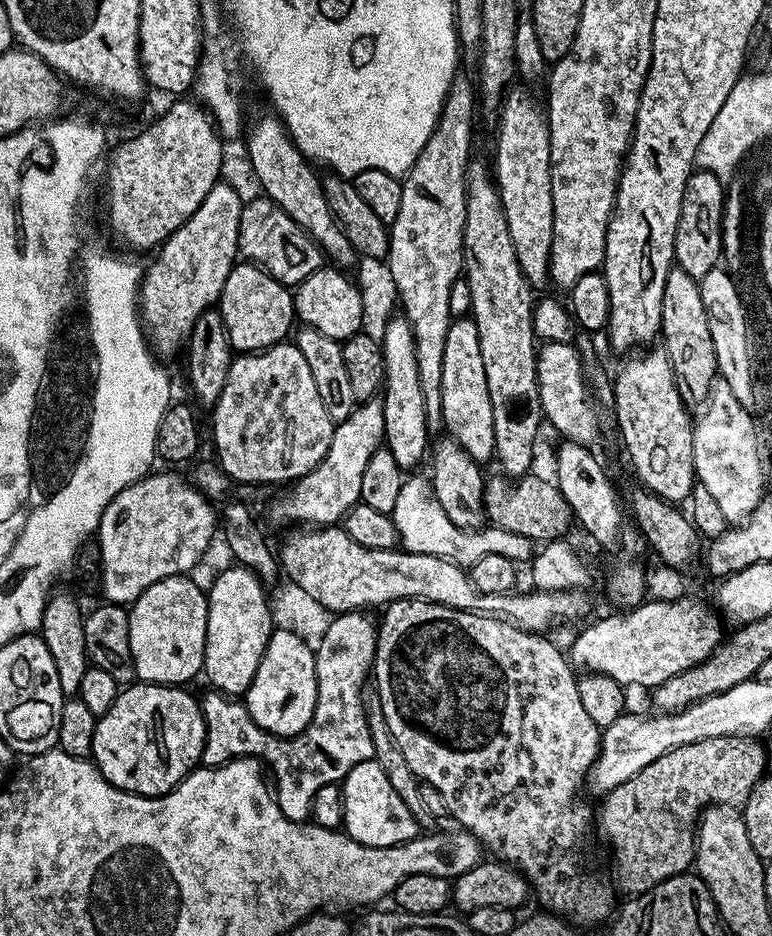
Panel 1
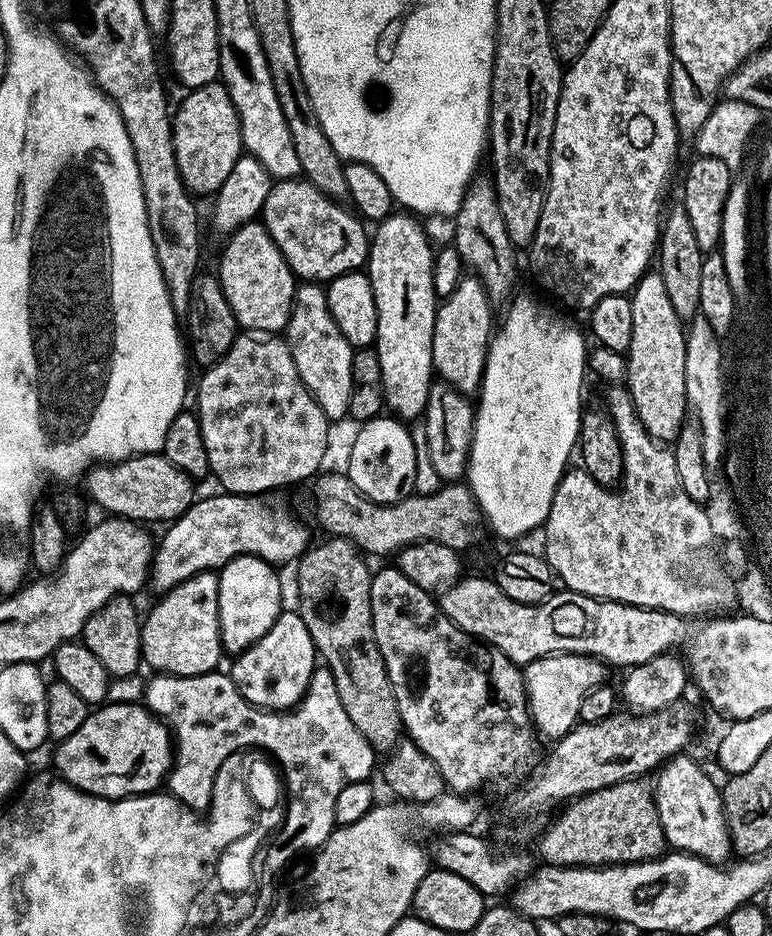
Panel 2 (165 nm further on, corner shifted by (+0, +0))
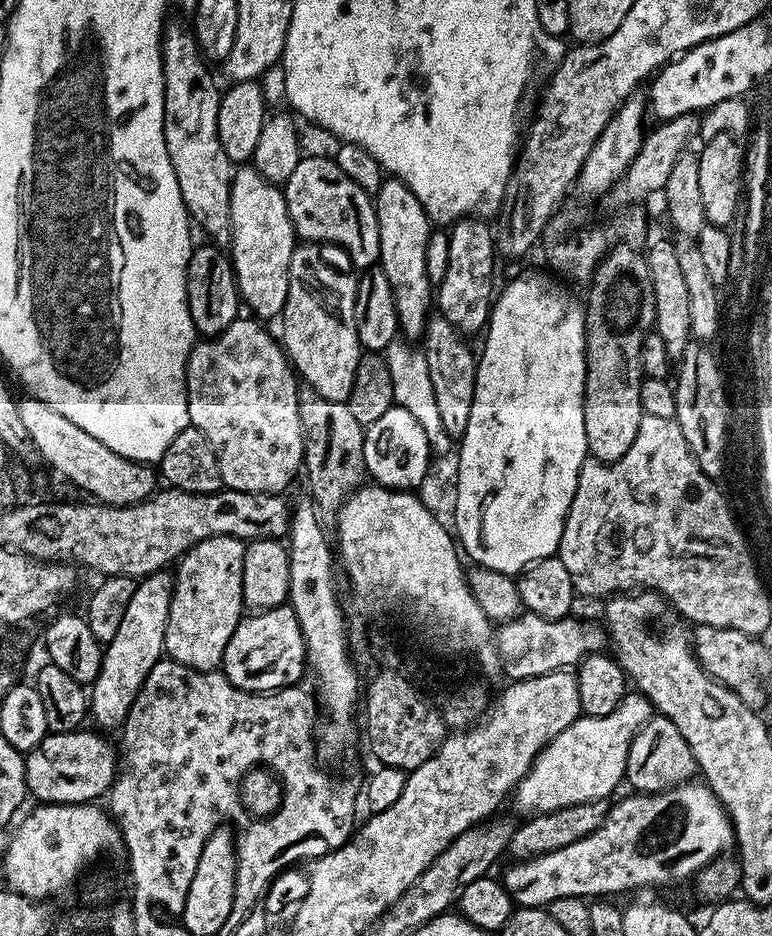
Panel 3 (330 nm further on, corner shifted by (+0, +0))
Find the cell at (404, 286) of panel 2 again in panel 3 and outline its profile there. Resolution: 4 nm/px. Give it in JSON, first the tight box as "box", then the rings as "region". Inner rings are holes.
{"box":[374,178,434,338],"region":[[[395,178],[384,179],[382,186],[374,194],[374,203],[380,239],[378,266],[386,274],[390,290],[394,294],[399,331],[408,338],[423,337],[430,315],[428,307],[433,307],[434,304],[434,285],[426,274],[426,242],[430,235],[428,215],[422,202],[414,198],[414,190],[410,190],[406,182]]]}

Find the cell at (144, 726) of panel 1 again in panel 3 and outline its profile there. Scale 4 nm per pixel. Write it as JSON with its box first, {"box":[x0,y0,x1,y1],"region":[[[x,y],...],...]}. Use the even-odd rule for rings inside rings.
{"box":[24,731,118,804],"region":[[[99,731],[84,732],[49,732],[24,756],[24,787],[33,801],[41,804],[86,804],[99,801],[99,796],[109,791],[113,780],[118,775],[116,769],[116,752],[112,744]]]}

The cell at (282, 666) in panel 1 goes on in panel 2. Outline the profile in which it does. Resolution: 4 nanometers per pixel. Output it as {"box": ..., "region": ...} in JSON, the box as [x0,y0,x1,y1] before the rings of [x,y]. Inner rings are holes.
{"box":[230,611,318,710],"region":[[[281,611],[280,617],[254,642],[254,646],[239,653],[230,669],[233,682],[238,690],[255,708],[265,710],[287,710],[296,707],[304,696],[312,672],[318,667],[318,653],[310,638],[310,630],[306,630],[306,622],[302,622],[299,611]]]}

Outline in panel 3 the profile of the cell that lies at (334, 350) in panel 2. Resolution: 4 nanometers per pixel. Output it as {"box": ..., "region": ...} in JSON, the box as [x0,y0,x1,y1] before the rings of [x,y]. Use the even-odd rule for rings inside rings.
{"box":[282,246,362,402],"region":[[[297,246],[290,258],[290,286],[282,313],[282,347],[297,377],[307,387],[322,394],[322,398],[330,398],[330,402],[347,402],[362,351],[354,314],[357,277],[347,276],[327,264],[320,252],[316,246]]]}

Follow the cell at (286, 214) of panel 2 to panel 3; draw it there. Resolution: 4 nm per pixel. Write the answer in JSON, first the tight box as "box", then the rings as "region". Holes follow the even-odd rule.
{"box":[282,155,380,270],"region":[[[305,155],[294,166],[294,174],[282,186],[286,198],[286,210],[290,210],[290,222],[294,226],[297,237],[312,246],[333,244],[341,248],[352,259],[356,270],[367,270],[380,259],[380,239],[378,238],[378,218],[373,197],[355,184],[352,179],[336,165],[335,159],[324,156]]]}

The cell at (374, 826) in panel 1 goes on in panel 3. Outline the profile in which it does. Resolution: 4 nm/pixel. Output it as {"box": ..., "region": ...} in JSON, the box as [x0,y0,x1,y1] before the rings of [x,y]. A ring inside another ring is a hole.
{"box":[502,782,733,908],"region":[[[689,782],[668,788],[665,792],[631,795],[609,807],[604,824],[598,826],[594,834],[586,834],[586,838],[578,838],[578,842],[570,842],[570,846],[562,846],[562,850],[509,863],[502,875],[502,883],[513,905],[547,908],[554,898],[604,898],[612,894],[608,892],[628,892],[631,888],[648,888],[651,884],[680,884],[683,880],[691,881],[697,872],[727,853],[724,851],[728,847],[733,847],[732,823],[719,798],[707,784]]]}

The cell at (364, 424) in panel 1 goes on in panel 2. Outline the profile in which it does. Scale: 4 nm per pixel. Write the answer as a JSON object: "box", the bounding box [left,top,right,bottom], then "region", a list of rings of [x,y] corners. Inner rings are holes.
{"box":[148,494,308,594],"region":[[[219,494],[208,496],[205,500],[197,499],[180,517],[172,521],[163,530],[164,537],[159,537],[152,554],[152,566],[148,570],[148,584],[156,594],[168,592],[183,580],[189,580],[199,572],[219,570],[239,556],[257,556],[270,565],[279,566],[290,561],[299,561],[308,551],[308,528],[300,520],[295,520],[280,504],[271,504],[268,498],[255,496],[238,496],[235,494]]]}

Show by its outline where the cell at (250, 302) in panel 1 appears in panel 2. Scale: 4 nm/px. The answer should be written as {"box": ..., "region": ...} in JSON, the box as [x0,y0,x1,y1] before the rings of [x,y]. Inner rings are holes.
{"box":[218,222,298,334],"region":[[[262,222],[244,224],[225,240],[228,241],[220,256],[218,275],[237,325],[252,334],[283,333],[292,313],[298,280],[292,275],[286,258],[282,258],[282,250],[274,246],[274,238],[270,238]]]}

